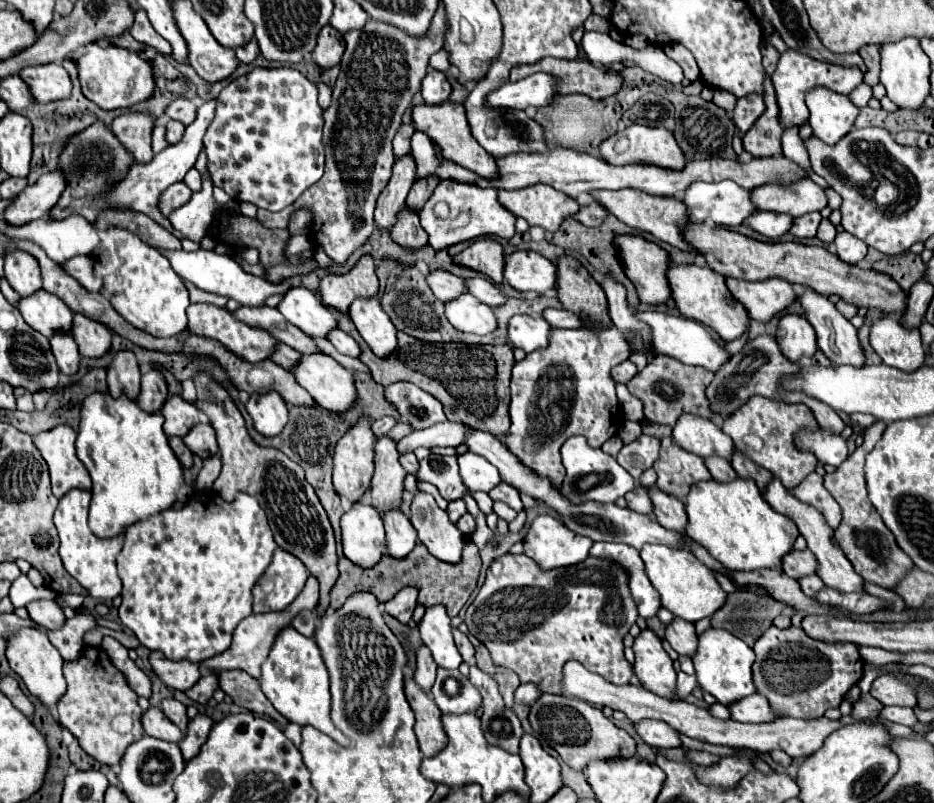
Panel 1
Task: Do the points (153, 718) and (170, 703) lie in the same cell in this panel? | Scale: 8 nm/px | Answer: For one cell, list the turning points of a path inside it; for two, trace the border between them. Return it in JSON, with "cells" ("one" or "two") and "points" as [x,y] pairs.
{"cells":"two","points":[[160,707],[163,709],[163,712],[169,717],[169,720],[173,722],[175,726],[178,726],[179,730],[185,732]]}

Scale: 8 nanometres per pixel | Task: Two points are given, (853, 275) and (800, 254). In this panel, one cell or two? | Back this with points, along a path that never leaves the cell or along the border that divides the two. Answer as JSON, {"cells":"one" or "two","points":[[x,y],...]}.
{"cells":"one","points":[[834,278],[812,267]]}

